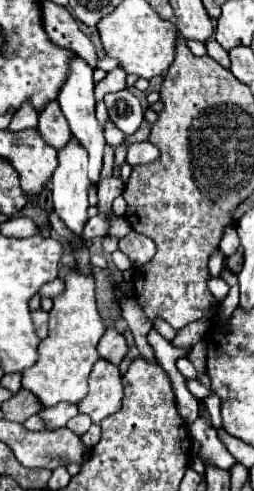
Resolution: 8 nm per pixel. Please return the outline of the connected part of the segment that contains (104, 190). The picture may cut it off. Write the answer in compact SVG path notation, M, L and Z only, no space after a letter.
M109 176L105 178L101 184L99 184L99 204L97 204L97 210L99 214L109 214L111 212L111 202L115 196L119 196L123 192L123 182L121 178L115 178L115 176Z

